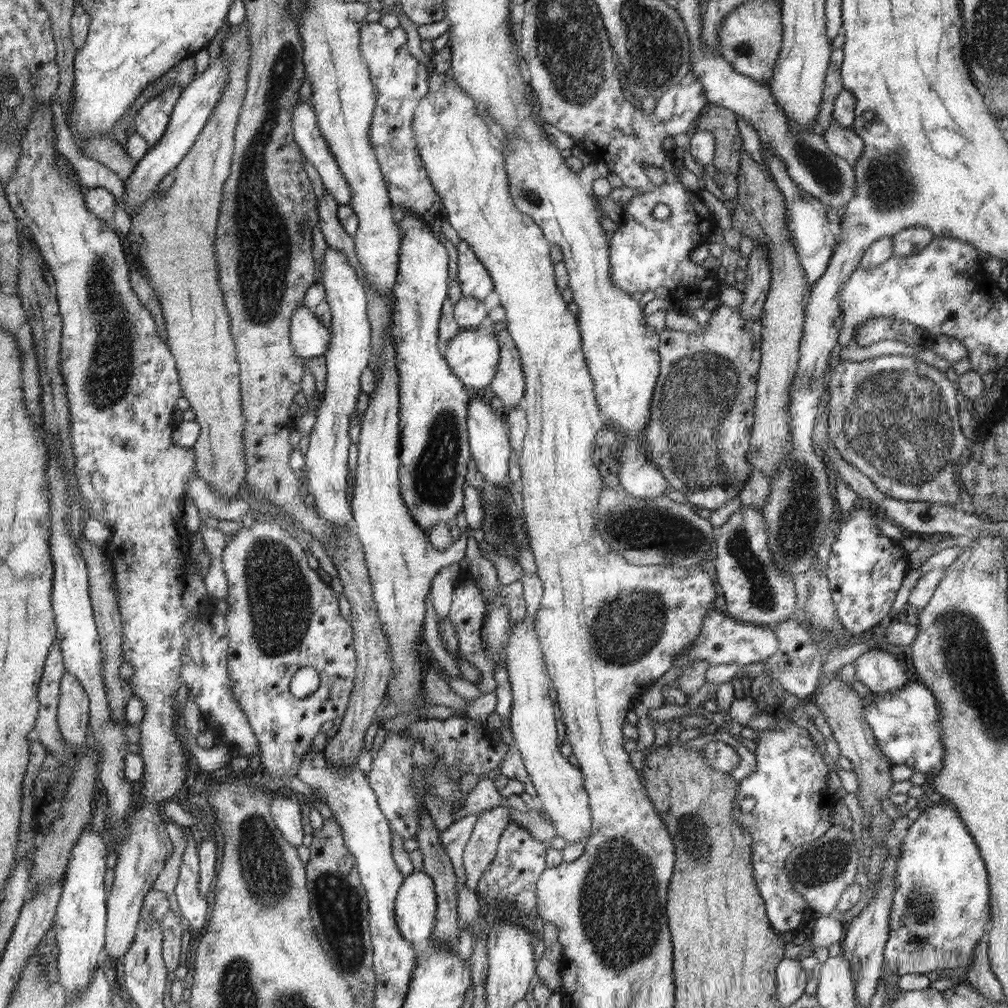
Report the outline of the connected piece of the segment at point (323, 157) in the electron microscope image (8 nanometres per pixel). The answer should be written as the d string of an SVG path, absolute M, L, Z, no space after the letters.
M298 99L298 102L293 108L293 136L300 145L302 154L306 156L306 160L308 160L310 164L313 164L314 168L318 170L326 190L332 193L332 196L340 205L349 205L351 192L347 180L339 171L337 160L331 153L326 139L320 134L313 106L308 101L305 102L304 100Z

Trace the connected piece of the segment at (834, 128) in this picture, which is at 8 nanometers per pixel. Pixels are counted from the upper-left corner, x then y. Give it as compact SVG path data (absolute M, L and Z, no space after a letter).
M834 118L822 135L827 147L850 164L854 164L862 154L864 141L852 128L843 127Z

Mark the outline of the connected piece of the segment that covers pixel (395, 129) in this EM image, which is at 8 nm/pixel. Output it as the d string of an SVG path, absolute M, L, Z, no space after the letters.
M366 21L361 28L361 49L379 94L371 123L371 143L388 184L389 196L398 213L409 210L428 223L438 214L440 198L429 179L413 136L414 111L429 94L426 68L408 52L402 27L389 30L380 23Z

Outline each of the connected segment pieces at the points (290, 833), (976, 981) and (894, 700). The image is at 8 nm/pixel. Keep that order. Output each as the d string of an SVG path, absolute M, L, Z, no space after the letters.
M279 794L274 796L273 815L277 827L281 829L282 836L286 838L286 842L293 844L294 848L302 845L305 833L297 795Z
M986 938L980 939L974 951L973 963L967 968L967 982L991 1001L1004 1001L1003 989L992 972L988 951Z
M908 681L902 688L864 701L864 721L872 729L882 754L891 765L905 765L916 773L938 775L944 766L942 715L934 695L919 681Z

